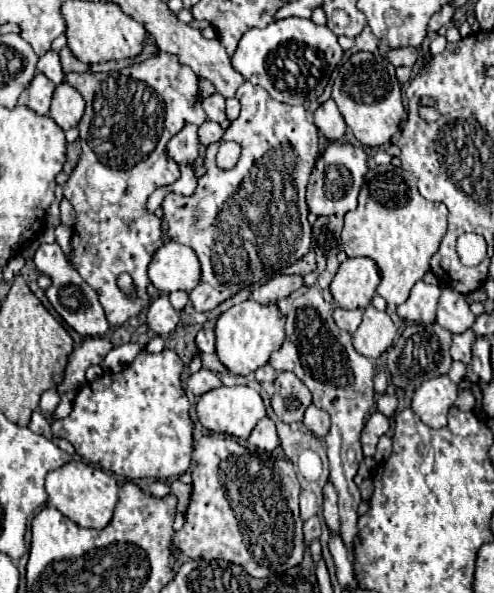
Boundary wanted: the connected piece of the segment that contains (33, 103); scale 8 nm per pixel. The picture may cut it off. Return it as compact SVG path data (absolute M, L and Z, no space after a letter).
M37 74L31 82L31 86L19 96L19 104L27 106L29 110L35 110L35 114L49 114L49 102L51 96L55 92L55 84L45 76L45 74Z

